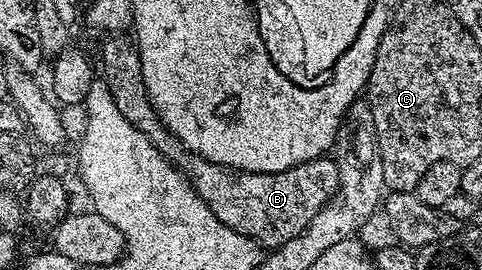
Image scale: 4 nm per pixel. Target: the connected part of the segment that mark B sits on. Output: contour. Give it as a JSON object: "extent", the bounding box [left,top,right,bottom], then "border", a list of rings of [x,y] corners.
{"extent":[101,36,339,248],"border":[[[109,36],[101,46],[101,62],[105,65],[103,80],[119,104],[119,112],[159,148],[163,157],[169,159],[193,186],[193,191],[211,208],[211,212],[235,232],[253,239],[265,248],[276,248],[287,240],[297,238],[315,220],[315,216],[324,208],[329,199],[337,192],[339,170],[332,157],[326,156],[307,160],[287,172],[270,174],[247,174],[230,170],[206,158],[193,154],[183,143],[170,132],[159,120],[155,108],[145,95],[145,85],[141,79],[141,58],[137,47],[125,36]]]}

